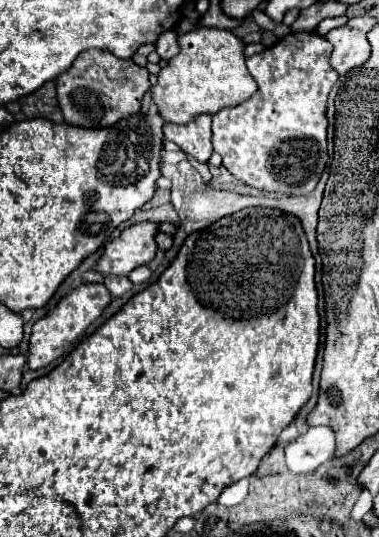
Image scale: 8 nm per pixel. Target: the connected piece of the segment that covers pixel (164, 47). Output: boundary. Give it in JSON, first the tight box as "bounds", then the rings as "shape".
{"bounds":[156,30,178,60],"shape":[[[166,30],[164,34],[160,34],[160,38],[156,40],[156,52],[160,54],[160,58],[170,60],[172,56],[178,54],[178,34],[176,30]]]}

